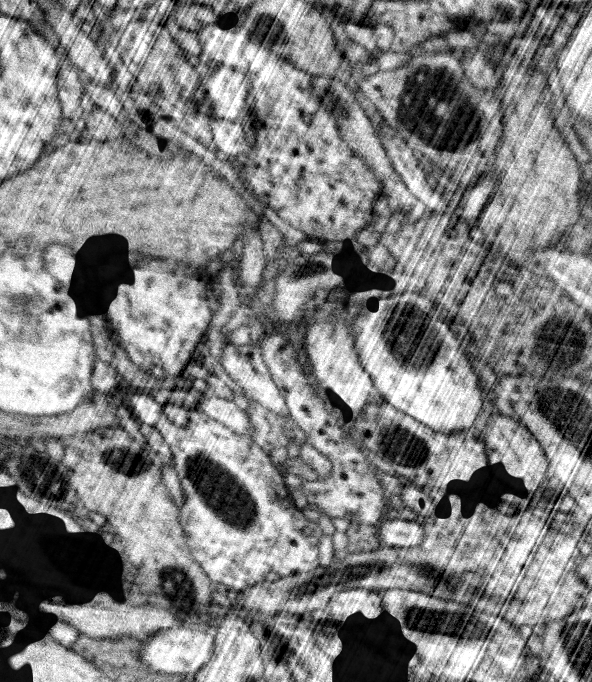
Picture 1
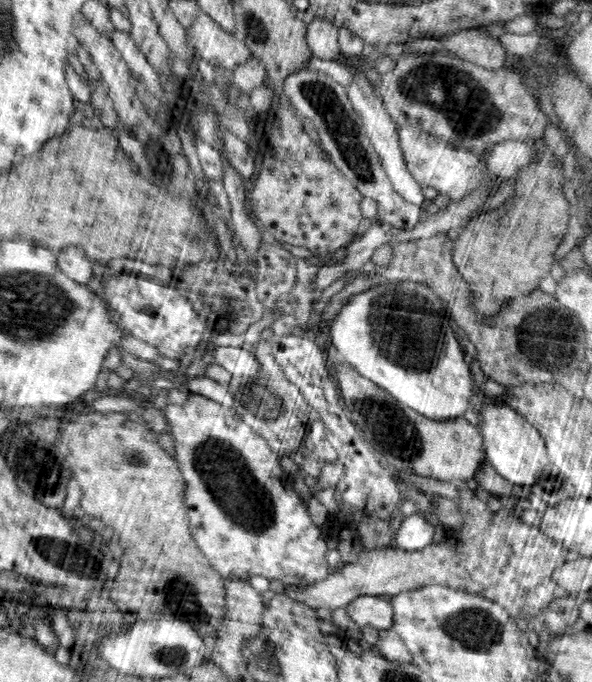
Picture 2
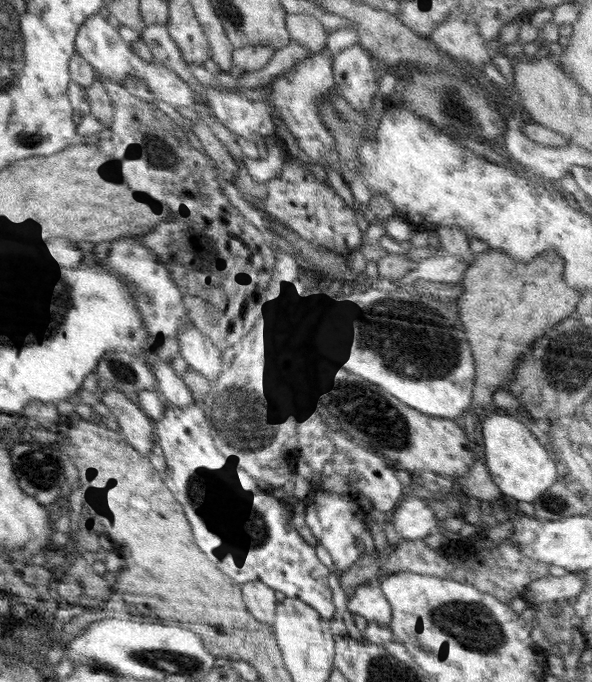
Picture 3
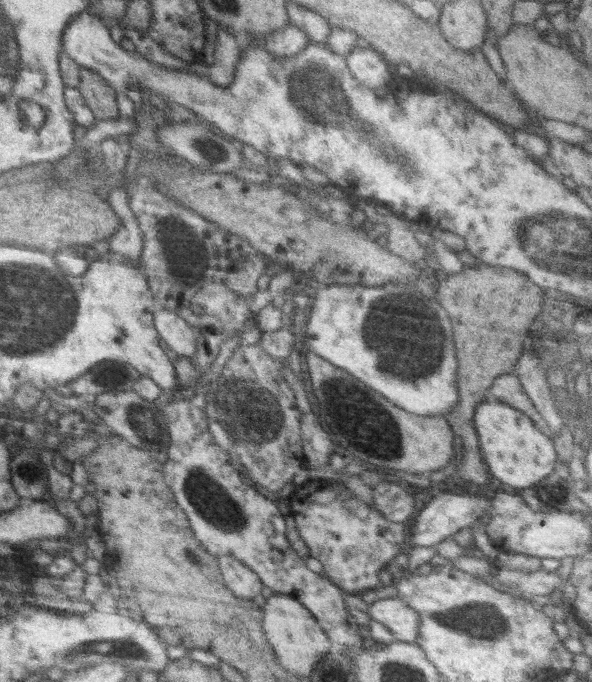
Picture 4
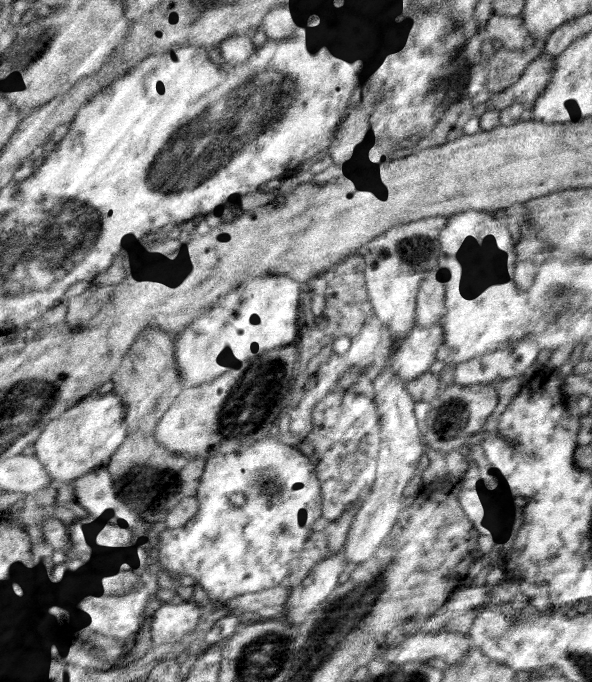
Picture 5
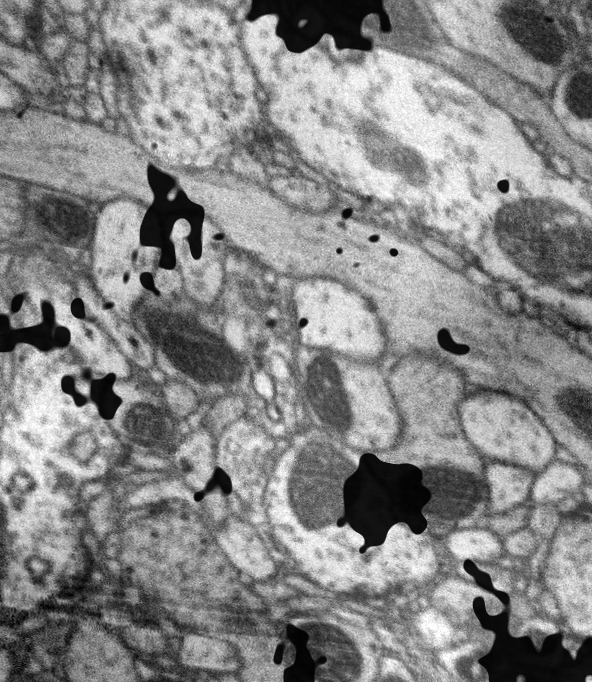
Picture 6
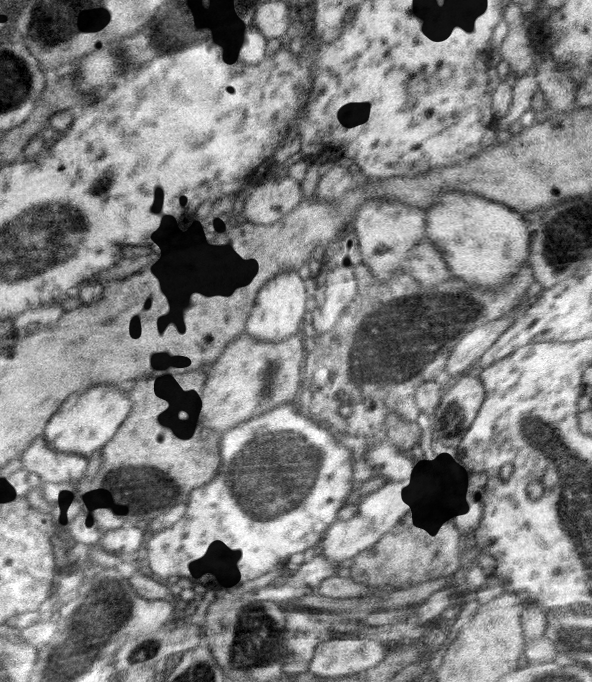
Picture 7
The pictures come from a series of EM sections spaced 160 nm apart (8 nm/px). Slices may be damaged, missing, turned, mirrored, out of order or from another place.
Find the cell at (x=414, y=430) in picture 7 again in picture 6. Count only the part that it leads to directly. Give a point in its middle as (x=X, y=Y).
(x=231, y=409)

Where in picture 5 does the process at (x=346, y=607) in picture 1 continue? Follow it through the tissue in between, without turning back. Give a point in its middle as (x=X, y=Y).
(x=171, y=623)

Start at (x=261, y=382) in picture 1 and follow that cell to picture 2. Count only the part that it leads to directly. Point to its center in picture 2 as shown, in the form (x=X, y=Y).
(x=238, y=361)

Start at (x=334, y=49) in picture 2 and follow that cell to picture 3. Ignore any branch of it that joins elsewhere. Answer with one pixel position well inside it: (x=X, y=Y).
(x=307, y=30)

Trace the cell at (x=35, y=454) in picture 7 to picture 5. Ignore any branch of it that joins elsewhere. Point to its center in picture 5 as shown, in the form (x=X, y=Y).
(x=93, y=491)

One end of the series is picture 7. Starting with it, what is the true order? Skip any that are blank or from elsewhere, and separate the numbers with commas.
7, 6, 5, 4, 3, 2, 1

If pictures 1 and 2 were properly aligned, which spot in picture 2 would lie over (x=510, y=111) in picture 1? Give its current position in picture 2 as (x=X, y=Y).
(x=518, y=109)

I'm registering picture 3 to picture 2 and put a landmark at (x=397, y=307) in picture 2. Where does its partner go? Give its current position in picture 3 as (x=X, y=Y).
(x=398, y=317)

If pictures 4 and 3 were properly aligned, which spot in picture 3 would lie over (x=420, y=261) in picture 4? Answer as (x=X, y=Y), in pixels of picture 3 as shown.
(x=419, y=274)

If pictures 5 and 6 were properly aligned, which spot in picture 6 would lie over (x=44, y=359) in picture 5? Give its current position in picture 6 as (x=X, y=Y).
(x=551, y=358)

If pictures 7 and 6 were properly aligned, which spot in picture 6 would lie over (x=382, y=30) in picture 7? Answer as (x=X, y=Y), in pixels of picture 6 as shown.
(x=211, y=32)

